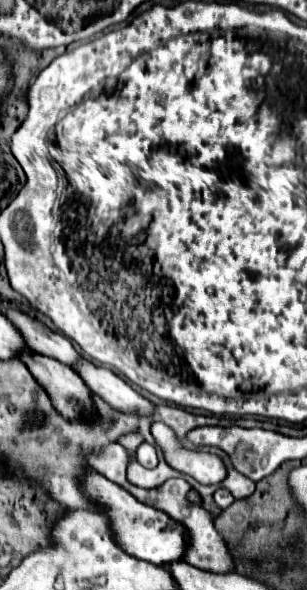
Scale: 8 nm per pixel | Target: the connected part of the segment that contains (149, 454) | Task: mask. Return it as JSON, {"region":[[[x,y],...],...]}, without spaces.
{"region":[[[144,442],[144,444],[138,448],[136,458],[138,458],[138,462],[140,462],[144,468],[154,468],[154,466],[156,466],[156,450],[154,450],[154,446],[150,446],[150,444]]]}

